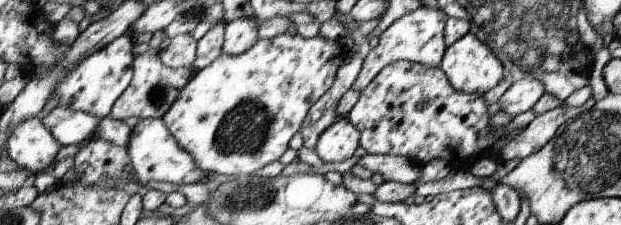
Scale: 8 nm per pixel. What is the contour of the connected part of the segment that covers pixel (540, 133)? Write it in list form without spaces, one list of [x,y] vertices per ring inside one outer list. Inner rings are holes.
[[[591,97],[580,107],[558,107],[536,116],[512,140],[500,149],[500,160],[523,159],[543,149],[565,121],[591,109],[596,101]]]

